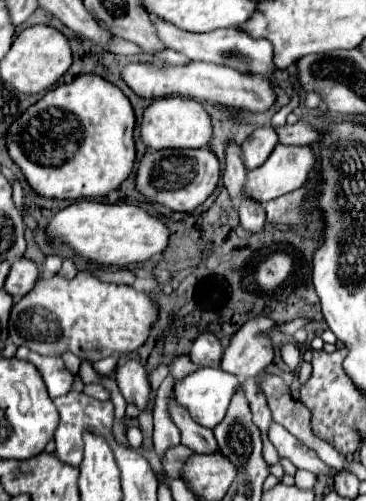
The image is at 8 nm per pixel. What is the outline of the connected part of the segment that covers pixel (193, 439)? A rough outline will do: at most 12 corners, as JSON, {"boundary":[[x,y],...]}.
{"boundary":[[169,403],[181,445],[195,453],[219,453],[211,429],[199,427],[183,407]]}

